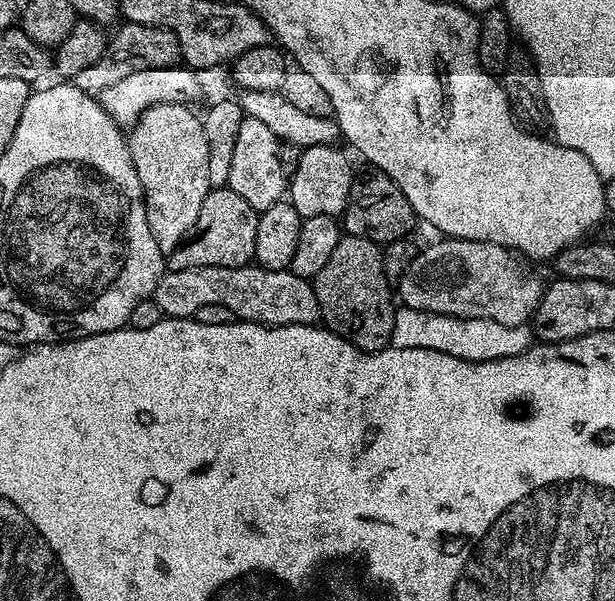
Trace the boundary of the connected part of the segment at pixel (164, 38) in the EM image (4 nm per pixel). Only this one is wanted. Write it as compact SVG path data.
M121 24L121 29L116 34L111 34L106 51L90 67L78 71L78 75L70 78L71 84L82 91L93 95L100 94L106 87L114 87L126 75L134 75L134 71L150 71L158 67L170 67L181 64L180 44L178 39L169 29L162 27L146 27L145 25Z

